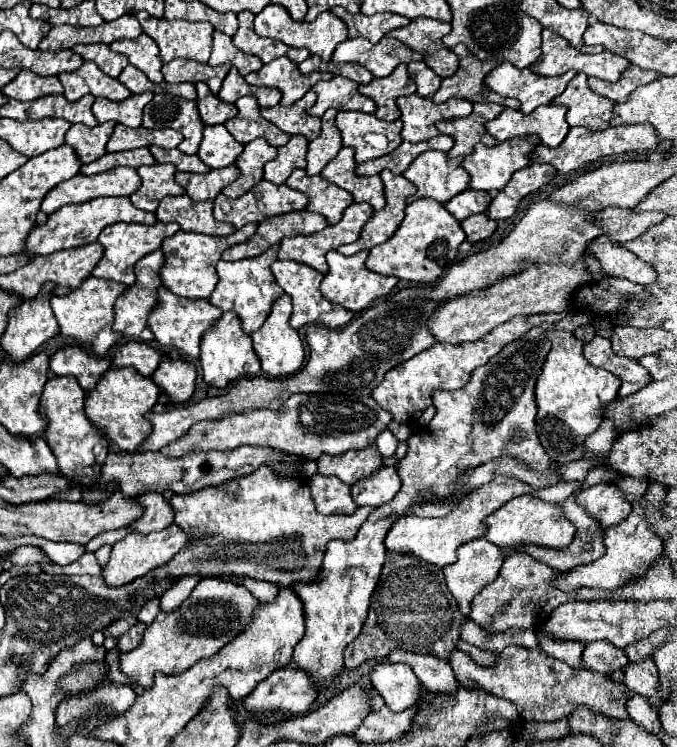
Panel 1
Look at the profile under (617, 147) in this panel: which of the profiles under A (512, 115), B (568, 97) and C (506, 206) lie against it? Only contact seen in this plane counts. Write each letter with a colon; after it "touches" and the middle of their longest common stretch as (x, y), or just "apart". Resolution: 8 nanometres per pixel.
A: touches (556, 145)
B: touches (590, 129)
C: touches (545, 163)

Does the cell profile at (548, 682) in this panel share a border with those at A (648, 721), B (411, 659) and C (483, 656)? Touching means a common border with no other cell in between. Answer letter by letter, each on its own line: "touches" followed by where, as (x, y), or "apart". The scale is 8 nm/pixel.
A: touches (627, 705)
B: touches (453, 673)
C: touches (477, 661)

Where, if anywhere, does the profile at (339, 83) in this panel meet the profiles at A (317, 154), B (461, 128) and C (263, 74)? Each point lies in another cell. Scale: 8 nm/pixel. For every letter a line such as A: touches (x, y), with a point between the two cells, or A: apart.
A: touches (328, 109)
B: apart
C: touches (322, 80)

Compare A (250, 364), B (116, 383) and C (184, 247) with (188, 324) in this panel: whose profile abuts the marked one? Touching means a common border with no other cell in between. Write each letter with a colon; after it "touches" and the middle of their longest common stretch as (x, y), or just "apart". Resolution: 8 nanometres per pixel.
A: touches (203, 332)
B: apart
C: touches (182, 295)

